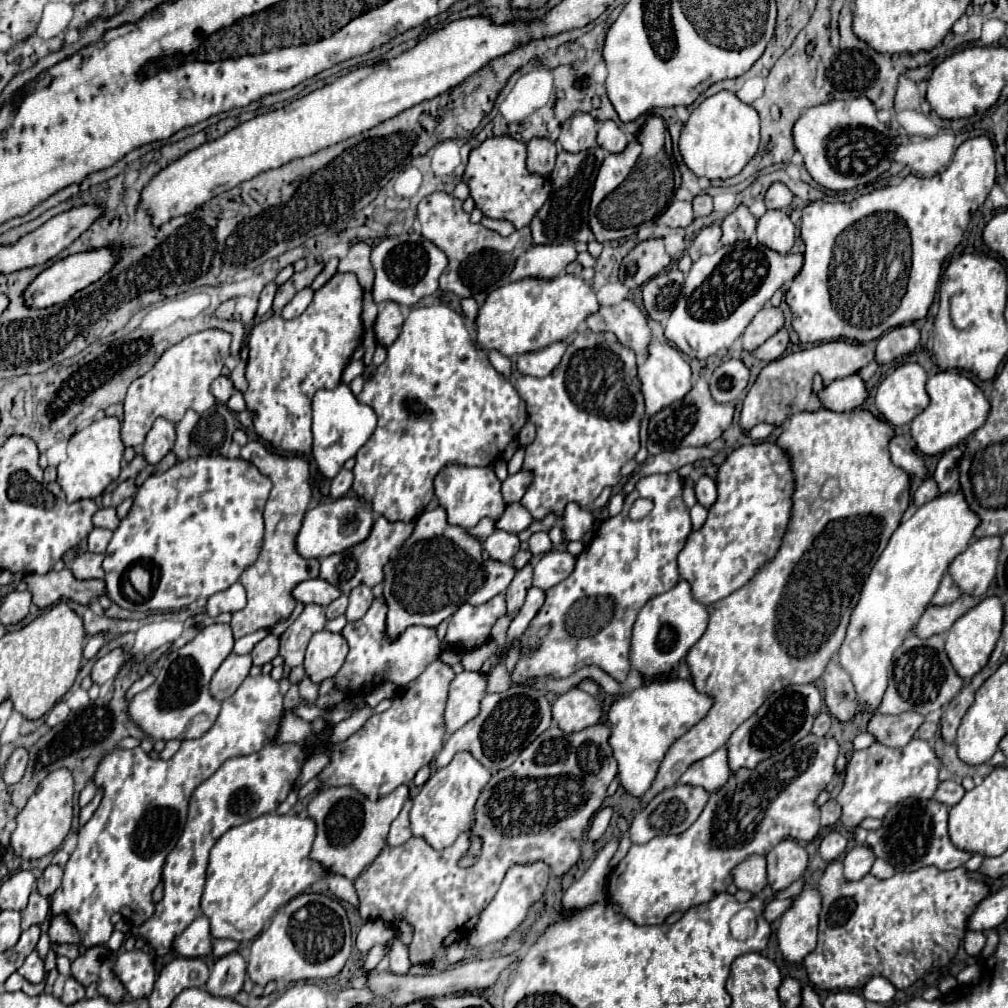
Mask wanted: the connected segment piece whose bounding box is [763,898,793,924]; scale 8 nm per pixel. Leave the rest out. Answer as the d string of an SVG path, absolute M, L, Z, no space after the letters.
M787 898L787 900L771 900L767 906L765 906L765 912L763 912L763 916L765 916L765 920L771 924L771 922L775 922L777 918L781 918L783 916L783 912L791 906L791 898Z

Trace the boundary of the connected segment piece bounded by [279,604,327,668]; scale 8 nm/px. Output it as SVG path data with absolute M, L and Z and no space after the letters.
M307 604L301 616L279 636L281 640L281 650L279 654L283 656L287 666L299 666L303 664L307 644L311 636L319 630L323 630L327 624L325 618L325 608L319 604Z

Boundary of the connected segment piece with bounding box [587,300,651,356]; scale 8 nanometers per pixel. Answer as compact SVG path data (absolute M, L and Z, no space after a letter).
M623 300L615 306L601 306L599 312L587 318L587 326L593 332L613 332L617 340L637 356L647 356L651 330L645 314L631 300Z

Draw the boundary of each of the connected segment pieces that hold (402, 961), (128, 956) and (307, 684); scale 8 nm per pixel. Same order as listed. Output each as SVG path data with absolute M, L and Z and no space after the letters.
M391 940L391 950L387 956L391 960L391 972L393 974L407 974L409 968L413 966L409 960L409 950L401 944L401 940Z
M131 950L117 956L113 974L121 980L129 998L147 998L155 984L155 968L149 954Z
M307 676L299 682L299 694L301 694L301 702L305 704L313 704L315 702L315 698L317 698L317 694L319 694L319 684L313 684Z

